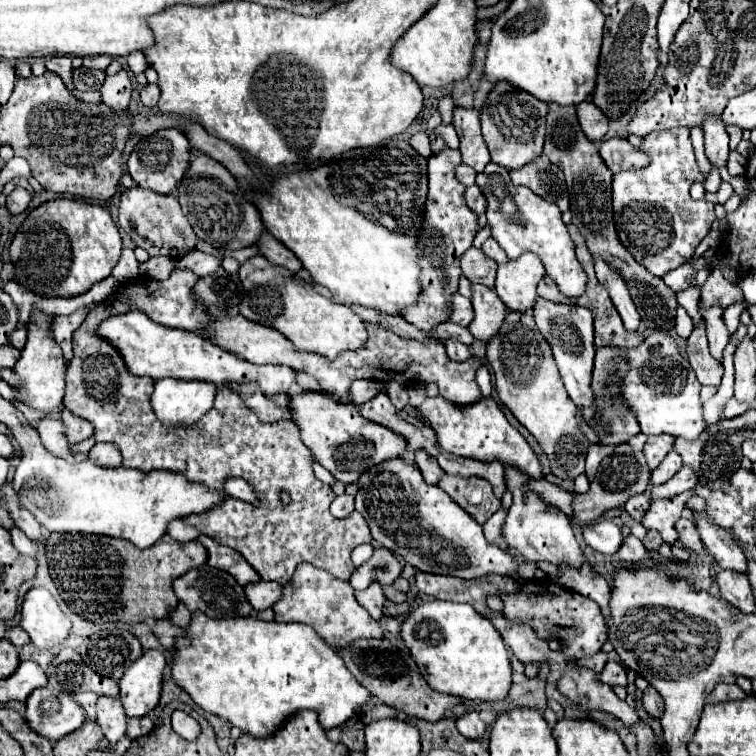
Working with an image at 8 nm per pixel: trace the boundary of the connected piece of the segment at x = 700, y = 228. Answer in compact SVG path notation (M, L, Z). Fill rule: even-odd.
M673 127L665 131L655 131L643 137L643 149L649 155L649 165L633 171L621 171L613 175L613 213L615 213L615 227L621 243L629 249L629 253L653 275L663 277L665 273L677 269L685 261L689 261L703 241L703 237L711 229L711 221L715 219L713 203L709 201L693 201L689 195L689 187L695 181L705 181L707 177L701 173L693 145L689 139L687 127Z

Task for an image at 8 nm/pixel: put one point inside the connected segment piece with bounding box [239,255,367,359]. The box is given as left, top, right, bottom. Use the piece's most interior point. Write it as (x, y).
(311, 322)

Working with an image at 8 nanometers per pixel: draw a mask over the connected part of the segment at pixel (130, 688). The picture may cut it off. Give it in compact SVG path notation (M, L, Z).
M145 651L119 681L119 697L129 717L143 717L153 711L161 697L165 657L161 651Z

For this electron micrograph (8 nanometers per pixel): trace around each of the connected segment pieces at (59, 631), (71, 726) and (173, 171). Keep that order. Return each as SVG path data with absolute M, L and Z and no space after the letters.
M33 587L21 605L21 627L29 633L35 647L51 649L67 639L71 621L45 587Z
M43 687L43 689L35 689L27 699L27 723L31 725L31 729L35 729L39 735L47 737L49 741L57 741L57 739L65 737L67 733L79 729L85 721L87 721L87 717L85 717L83 707L79 703L75 703L75 699L69 693L59 693L51 687Z
M161 129L153 135L143 137L127 159L127 169L133 181L141 187L147 187L163 195L169 193L183 179L187 167L189 167L189 141L179 129Z

